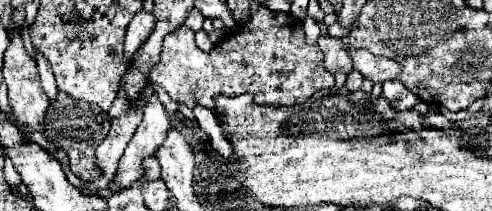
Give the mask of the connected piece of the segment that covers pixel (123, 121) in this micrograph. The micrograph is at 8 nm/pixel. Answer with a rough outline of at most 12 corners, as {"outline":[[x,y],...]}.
{"outline":[[122,92],[108,110],[112,128],[96,150],[98,180],[86,194],[108,188],[142,110],[130,112]]}

